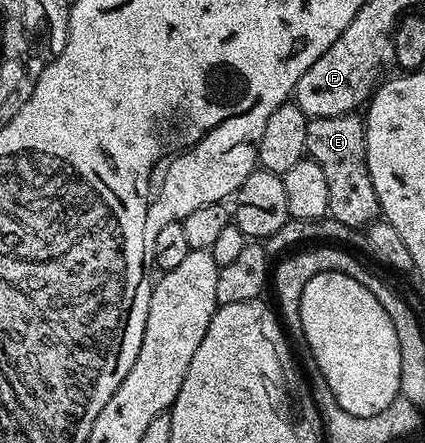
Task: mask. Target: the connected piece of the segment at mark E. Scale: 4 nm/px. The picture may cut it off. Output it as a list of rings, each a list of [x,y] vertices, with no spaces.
[[[357,112],[309,118],[306,122],[306,151],[324,171],[328,183],[329,216],[355,231],[371,224],[380,210],[366,166],[366,127],[363,118]]]

